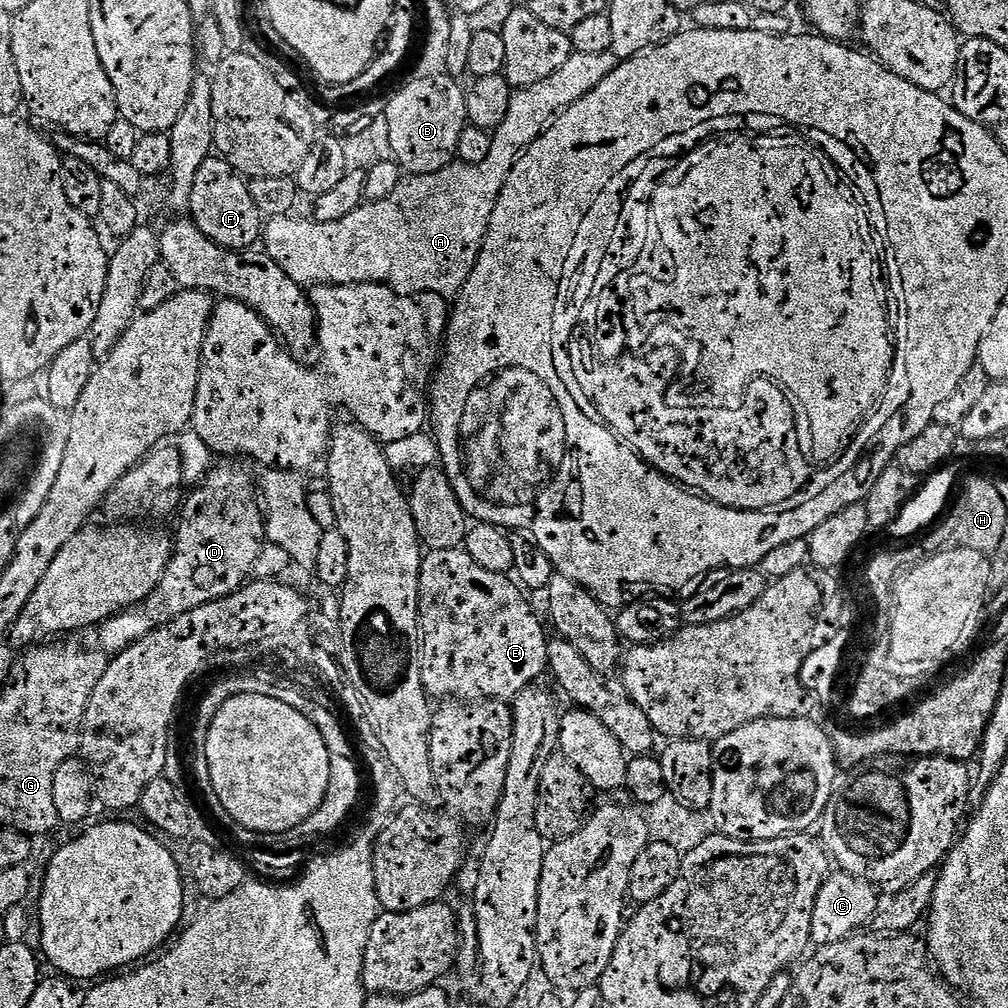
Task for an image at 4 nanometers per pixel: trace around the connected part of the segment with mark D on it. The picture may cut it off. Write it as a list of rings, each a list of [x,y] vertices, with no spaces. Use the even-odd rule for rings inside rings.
[[[216,466],[191,491],[192,493],[187,493],[179,513],[180,529],[174,532],[172,560],[156,589],[136,607],[129,608],[99,625],[99,647],[105,653],[125,652],[132,644],[151,635],[157,628],[163,628],[164,625],[182,618],[182,614],[190,614],[190,610],[198,610],[198,606],[206,606],[215,600],[233,596],[253,579],[256,563],[266,543],[266,516],[258,499],[258,484],[254,476],[240,468]]]

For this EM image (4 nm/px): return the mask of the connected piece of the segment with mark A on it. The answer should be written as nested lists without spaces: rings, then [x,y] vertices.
[[[612,51],[602,54],[573,52],[566,66],[562,66],[562,70],[554,70],[550,78],[542,78],[542,82],[529,89],[513,91],[506,122],[502,122],[502,126],[492,132],[492,145],[486,162],[453,162],[434,174],[409,175],[401,179],[398,190],[394,190],[390,198],[365,202],[338,222],[317,224],[312,218],[296,220],[292,216],[273,216],[262,228],[263,251],[271,260],[278,262],[278,266],[282,266],[282,270],[286,270],[286,274],[290,274],[294,282],[302,286],[385,284],[387,288],[392,288],[403,296],[417,296],[423,292],[445,298],[459,296],[478,262],[480,251],[484,248],[488,223],[510,170],[514,170],[527,148],[548,129],[549,124],[560,113],[574,106],[574,102],[590,94],[590,90],[594,90],[594,86],[598,86],[602,78],[606,78],[616,69],[617,63],[616,55]]]

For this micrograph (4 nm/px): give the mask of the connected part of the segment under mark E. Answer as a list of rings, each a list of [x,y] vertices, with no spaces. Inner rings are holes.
[[[463,547],[432,550],[421,559],[420,635],[422,637],[422,655],[420,657],[420,665],[422,666],[422,682],[429,697],[436,699],[437,696],[437,701],[440,702],[447,700],[452,702],[479,702],[483,699],[508,702],[519,695],[524,688],[535,685],[539,681],[536,679],[540,675],[545,675],[548,667],[548,641],[550,636],[549,633],[544,633],[544,628],[540,625],[540,620],[536,617],[535,610],[528,605],[527,598],[529,599],[508,576],[494,574],[490,570],[482,570],[482,566],[478,566],[478,562],[474,562],[474,558],[470,558],[470,554],[465,552]]]

